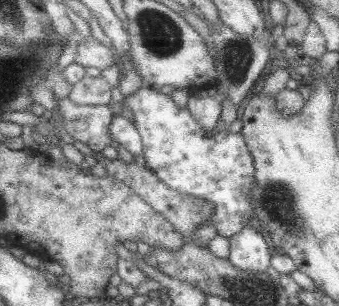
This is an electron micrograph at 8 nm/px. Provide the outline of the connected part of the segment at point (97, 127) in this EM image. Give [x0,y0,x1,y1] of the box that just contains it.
[58,96,118,151]

